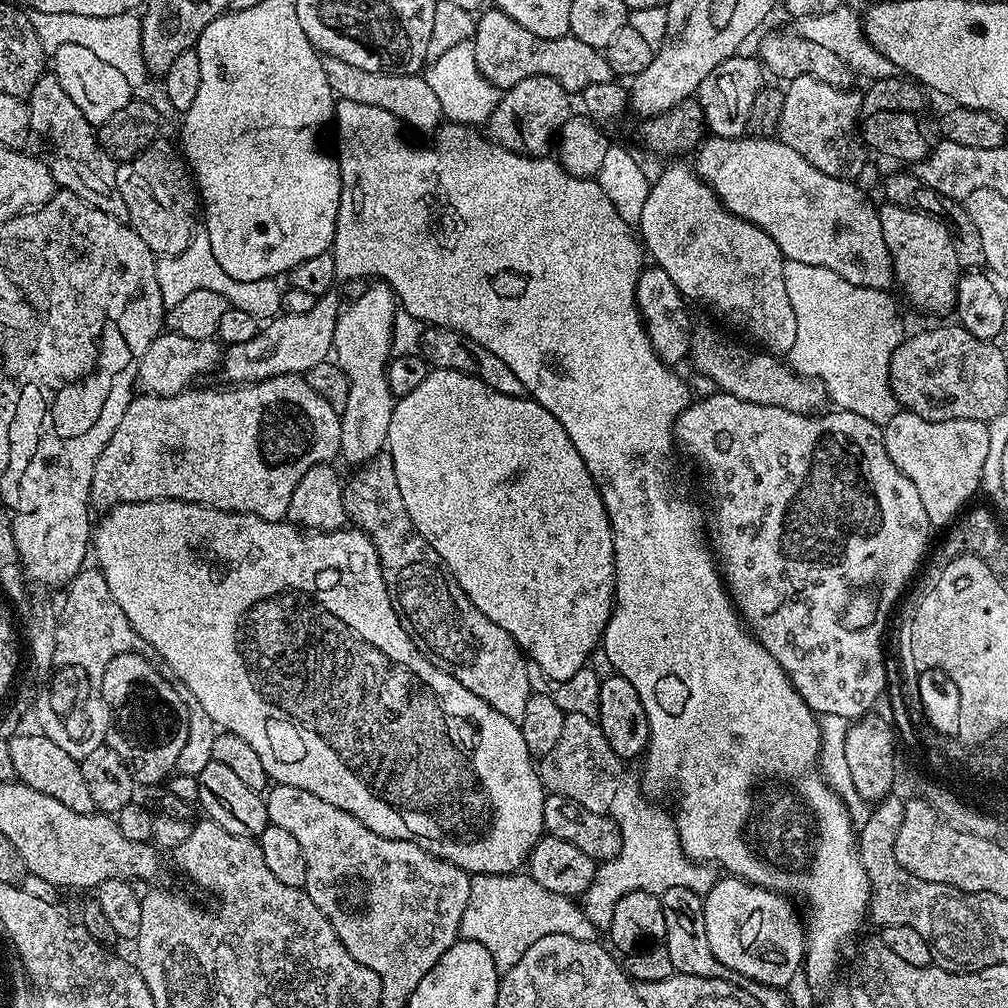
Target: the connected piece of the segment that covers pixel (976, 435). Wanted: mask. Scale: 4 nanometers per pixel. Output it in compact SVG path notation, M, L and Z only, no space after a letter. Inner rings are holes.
M897 411L888 424L883 425L884 445L890 462L914 482L914 490L918 490L918 498L922 498L922 506L926 506L926 518L933 529L943 529L951 525L954 518L961 515L964 503L980 492L982 465L986 463L986 453L990 450L990 434L988 426L982 420L943 420L934 422L922 418L913 412Z

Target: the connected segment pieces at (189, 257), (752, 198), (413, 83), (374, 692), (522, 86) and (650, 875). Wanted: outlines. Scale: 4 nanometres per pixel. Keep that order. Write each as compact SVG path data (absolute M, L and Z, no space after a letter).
M197 230L192 234L190 246L177 256L161 256L156 261L158 274L158 290L162 290L162 302L165 309L178 306L186 294L194 294L194 290L214 290L214 294L222 294L228 299L231 307L246 310L246 314L254 314L261 322L275 320L281 315L280 297L282 284L279 279L255 280L254 282L238 282L218 266L218 258L214 258L214 250L210 250L210 234Z
M709 135L701 140L695 156L696 175L714 190L726 210L770 234L785 260L834 270L854 286L893 287L892 255L882 238L880 213L877 205L868 204L859 183L822 174L798 150L766 136L723 140Z
M324 56L326 82L330 82L333 93L341 100L350 102L366 102L370 106L378 106L382 110L390 110L401 125L413 128L416 132L435 133L445 119L442 105L437 95L430 90L425 77L417 74L382 74L362 70L359 66L350 66L350 62L342 62L342 58Z
M151 500L150 502L120 504L117 508L107 509L101 516L104 517L101 518L100 524L98 520L94 528L94 564L106 578L106 586L110 590L114 602L118 602L118 606L122 606L122 614L126 614L126 618L132 623L136 633L144 639L145 645L149 649L152 647L168 663L169 670L188 687L188 690L186 689L187 695L189 697L192 695L197 700L195 703L198 707L206 710L209 721L217 729L238 734L238 738L243 738L245 742L250 742L250 746L254 746L254 754L258 754L258 758L262 758L262 766L266 766L269 777L275 783L298 786L298 790L310 790L310 794L322 798L322 802L330 802L330 806L338 806L338 810L346 810L350 814L354 814L354 818L358 818L358 822L362 822L362 826L366 826L366 830L374 830L374 834L382 834L382 838L412 840L418 846L422 846L422 850L426 850L443 860L449 860L451 864L469 874L506 874L511 876L519 873L527 865L529 852L539 842L541 836L545 835L544 798L546 789L544 783L540 781L540 773L530 750L526 750L526 738L522 738L520 725L517 721L506 718L506 714L498 714L498 710L494 710L494 706L482 702L482 698L478 698L478 694L470 694L470 690L466 690L466 686L462 686L462 682L458 682L454 678L450 678L450 674L438 670L438 666L434 666L434 662L430 662L420 653L418 646L410 638L410 634L406 634L402 622L396 617L396 611L390 602L390 594L386 590L386 582L380 569L378 550L365 532L348 526L338 532L305 534L292 522L263 520L254 514L242 514L241 512L223 512L217 508L208 508L204 504L191 504L185 500Z
M549 76L522 78L501 95L486 123L488 139L519 156L543 156L553 151L563 124L573 115L570 93Z
M632 778L624 779L618 786L610 815L624 841L614 859L605 860L597 867L594 882L590 882L582 897L586 918L590 918L597 930L606 930L610 926L614 906L618 906L618 898L626 894L649 892L661 897L666 890L674 890L674 886L686 886L686 890L707 894L718 879L715 867L692 860L684 853L673 813L647 804L640 790L641 785L636 785Z

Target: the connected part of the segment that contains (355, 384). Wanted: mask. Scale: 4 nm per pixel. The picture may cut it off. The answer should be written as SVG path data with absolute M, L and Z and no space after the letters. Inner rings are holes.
M372 282L369 284L372 285L370 285L349 308L347 305L347 307L341 311L340 317L338 318L338 326L334 328L334 342L332 343L334 363L344 371L346 378L350 382L350 398L346 398L346 410L340 413L340 456L343 457L343 459L348 459L350 463L356 464L355 466L363 466L385 451L388 435L390 434L390 418L396 405L396 400L388 385L388 361L394 352L394 333L396 331L396 309L398 307L398 301L396 299L396 293L392 291L392 287L388 284L383 282Z

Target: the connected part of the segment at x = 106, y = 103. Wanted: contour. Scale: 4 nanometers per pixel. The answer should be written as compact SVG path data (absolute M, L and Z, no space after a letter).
M68 44L58 46L50 56L50 72L51 75L58 78L58 82L62 82L62 90L66 90L66 94L70 94L74 106L78 106L78 110L82 110L86 122L90 122L94 126L104 124L106 118L110 118L116 111L122 110L122 106L126 106L134 99L125 75L117 67L102 62L102 59L98 58L93 51L86 50L83 46Z

